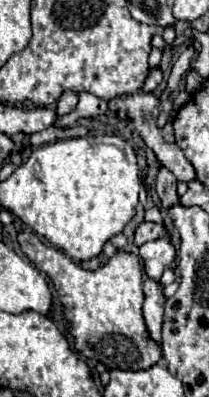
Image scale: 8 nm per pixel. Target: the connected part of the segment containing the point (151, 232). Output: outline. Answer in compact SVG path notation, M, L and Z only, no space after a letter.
M140 223L138 229L136 229L136 235L134 235L134 243L140 247L144 245L146 241L154 241L154 239L160 239L160 237L170 237L168 229L164 223Z

